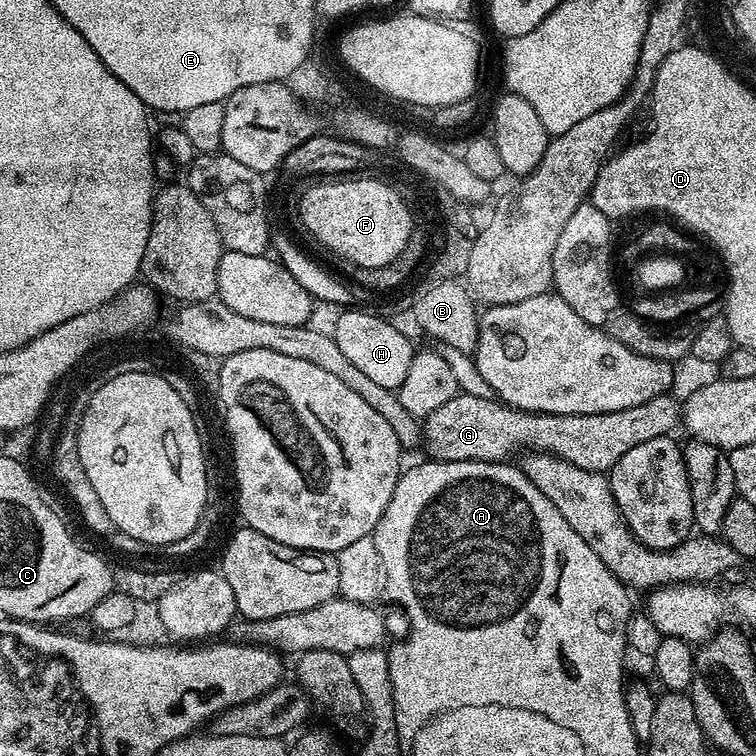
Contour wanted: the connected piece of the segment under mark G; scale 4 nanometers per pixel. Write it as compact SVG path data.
M457 394L438 410L423 417L424 444L433 461L504 462L511 452L521 450L549 452L563 460L569 460L582 470L611 473L612 467L634 446L650 442L650 438L667 436L675 424L682 420L682 404L672 394L655 396L650 402L642 402L633 408L585 416L556 416L552 412L526 412L505 406L499 399L487 400L484 396Z

